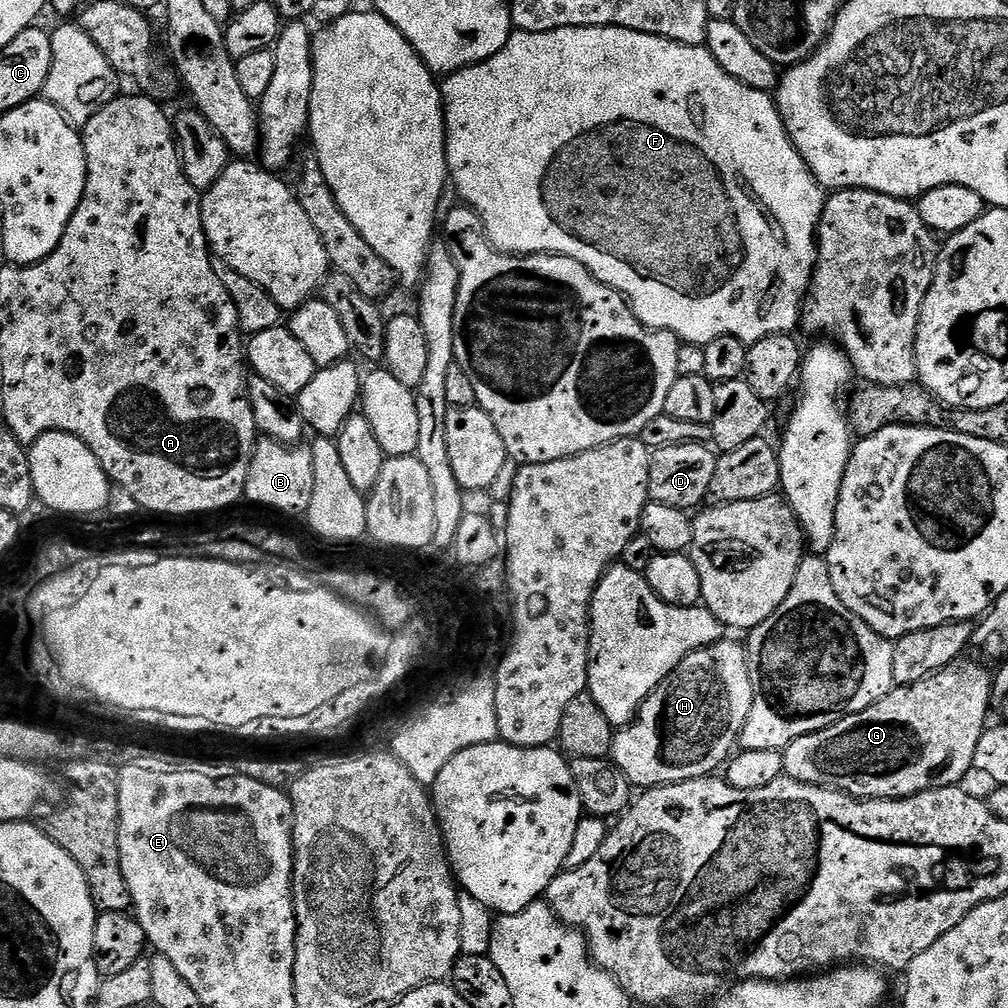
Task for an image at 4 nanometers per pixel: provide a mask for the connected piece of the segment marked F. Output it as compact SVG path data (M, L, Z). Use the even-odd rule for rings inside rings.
M559 28L549 32L516 30L506 42L506 46L498 50L498 54L477 64L471 64L469 68L447 73L442 80L442 95L444 98L444 129L446 130L446 162L451 187L453 189L456 187L457 194L464 199L461 201L480 215L480 221L484 223L484 234L492 241L494 248L500 249L501 252L511 252L521 256L551 254L574 258L574 262L586 266L591 276L596 276L603 284L609 284L611 288L616 289L628 301L633 314L645 326L673 332L681 342L686 344L703 346L714 342L714 338L733 336L741 340L743 344L751 346L767 336L792 334L797 331L800 322L800 305L804 303L804 293L807 292L808 284L812 281L812 270L816 262L816 227L820 225L826 192L817 184L802 154L798 154L798 150L792 144L792 139L788 137L780 111L776 108L775 99L767 92L748 88L742 82L730 78L730 74L726 74L726 70L722 70L722 66L714 62L707 47L679 44L677 40L667 40L661 36L651 36L645 32L625 28Z

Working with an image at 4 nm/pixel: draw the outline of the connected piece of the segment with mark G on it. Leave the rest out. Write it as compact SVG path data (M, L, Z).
M961 658L955 664L950 664L942 671L930 674L913 684L893 687L892 692L886 694L886 698L874 702L874 706L870 706L858 714L850 714L839 720L834 726L826 726L826 730L806 734L802 738L790 742L787 748L783 749L784 775L803 784L813 784L819 788L833 788L836 792L845 792L848 796L855 796L857 800L901 800L903 796L916 796L919 792L930 792L934 788L951 788L959 785L960 779L967 772L973 771L972 763L974 762L974 754L978 750L978 742L990 724L988 707L991 706L992 700L994 701L993 673L991 671L988 673L982 665L975 664L974 661L968 659Z

